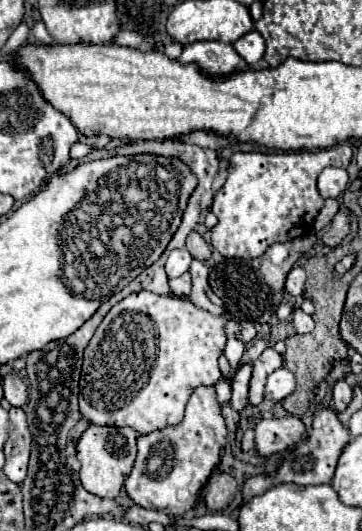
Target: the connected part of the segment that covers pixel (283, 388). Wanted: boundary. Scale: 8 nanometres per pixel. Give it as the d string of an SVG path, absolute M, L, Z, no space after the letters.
M279 368L267 378L265 400L283 402L293 394L293 390L295 390L295 376L287 368Z

